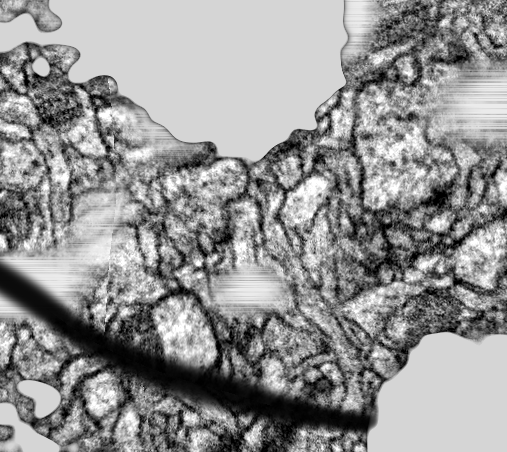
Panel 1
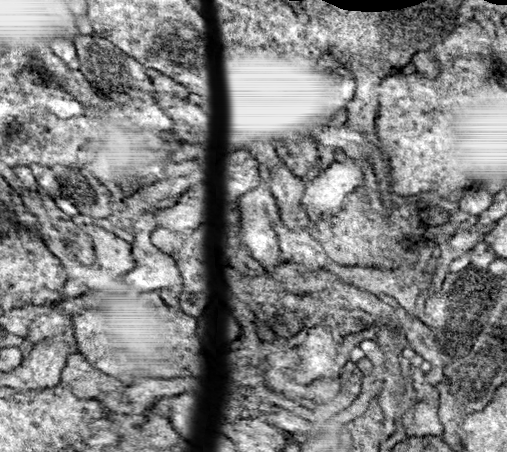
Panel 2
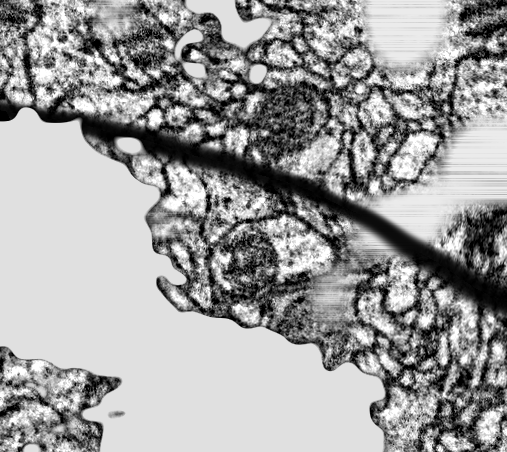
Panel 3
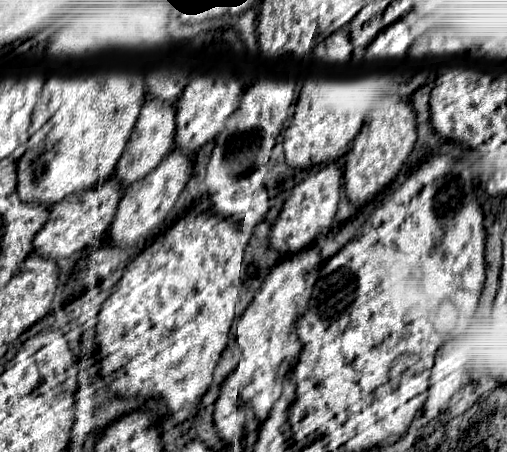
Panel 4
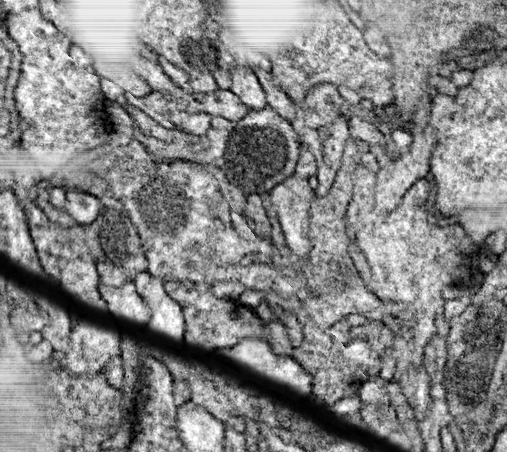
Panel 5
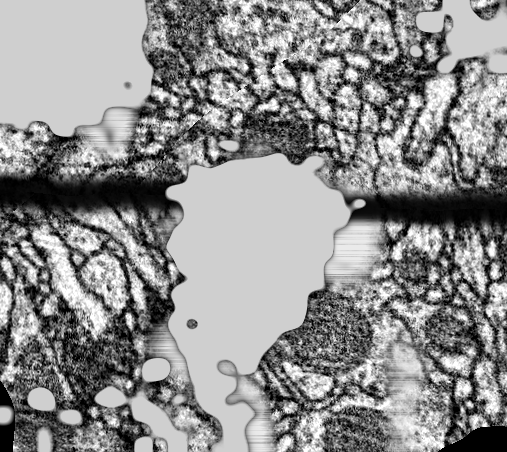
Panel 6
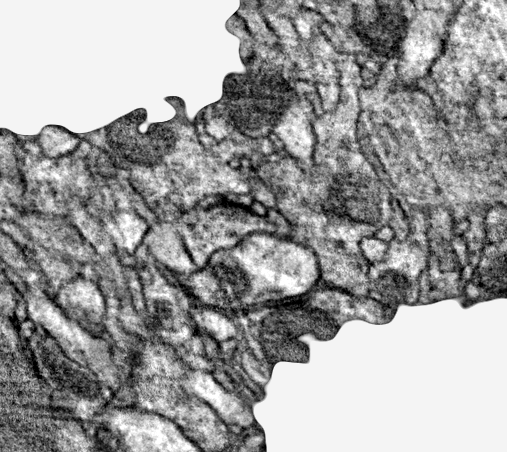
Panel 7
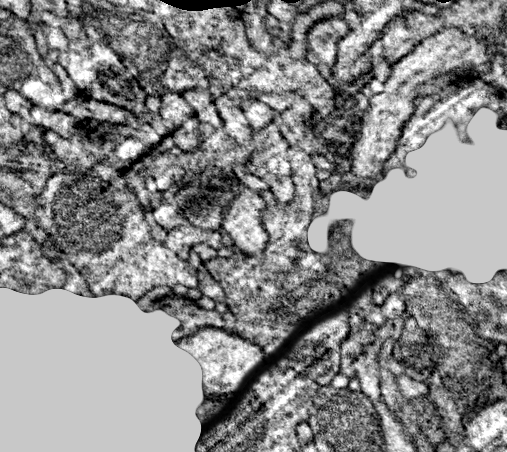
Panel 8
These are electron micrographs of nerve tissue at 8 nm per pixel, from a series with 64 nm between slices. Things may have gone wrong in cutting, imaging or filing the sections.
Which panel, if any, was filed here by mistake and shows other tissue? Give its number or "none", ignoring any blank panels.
4

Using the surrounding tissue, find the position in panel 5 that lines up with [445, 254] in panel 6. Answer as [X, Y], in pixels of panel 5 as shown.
[386, 369]

